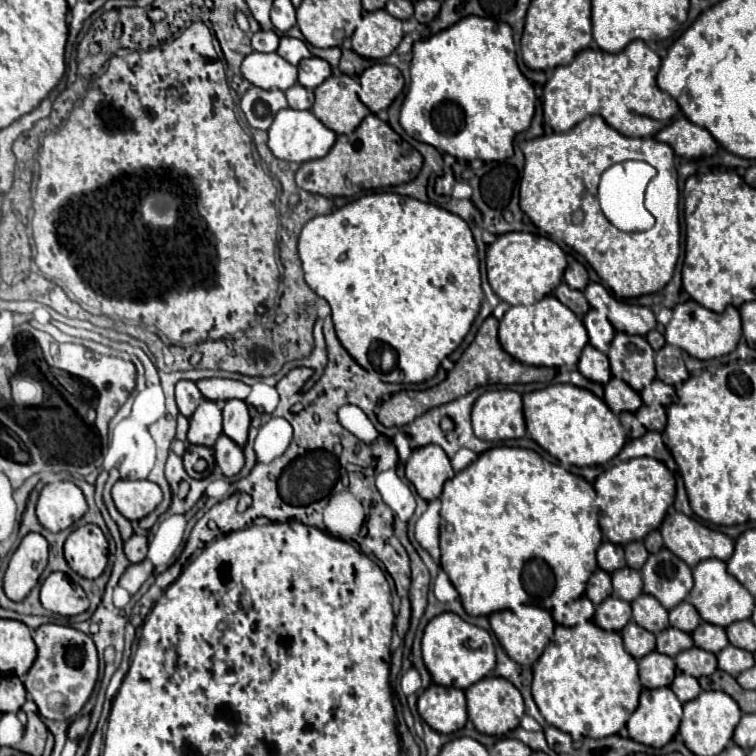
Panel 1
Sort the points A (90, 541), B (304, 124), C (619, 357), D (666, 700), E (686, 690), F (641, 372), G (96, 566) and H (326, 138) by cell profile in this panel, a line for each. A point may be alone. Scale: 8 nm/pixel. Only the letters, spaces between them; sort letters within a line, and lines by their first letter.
A G
B H
C F
D
E

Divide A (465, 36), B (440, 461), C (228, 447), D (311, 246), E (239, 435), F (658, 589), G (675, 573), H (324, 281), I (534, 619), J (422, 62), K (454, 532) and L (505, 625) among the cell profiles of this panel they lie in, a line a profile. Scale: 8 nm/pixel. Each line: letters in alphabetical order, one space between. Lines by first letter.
A J
B
C
D H
E
F G
I L
K

